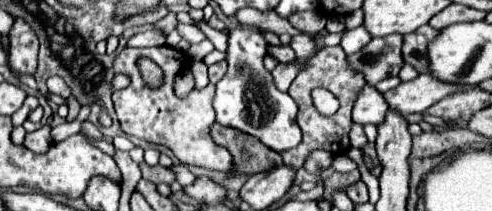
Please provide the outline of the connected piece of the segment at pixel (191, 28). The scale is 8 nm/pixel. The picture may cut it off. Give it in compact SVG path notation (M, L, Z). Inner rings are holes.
M177 23L177 29L179 29L181 37L187 39L189 43L201 43L203 39L207 39L205 33L203 33L199 27L195 27L195 25L183 25L183 23Z

